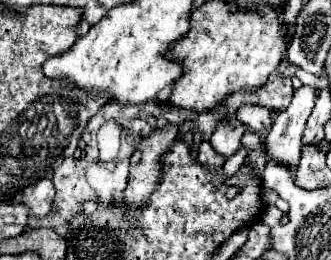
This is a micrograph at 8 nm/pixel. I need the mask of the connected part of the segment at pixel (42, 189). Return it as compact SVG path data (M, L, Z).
M40 179L38 183L32 183L32 187L24 187L22 191L22 203L28 205L36 217L48 215L52 201L54 201L54 185L50 179Z

